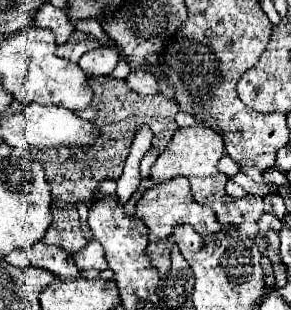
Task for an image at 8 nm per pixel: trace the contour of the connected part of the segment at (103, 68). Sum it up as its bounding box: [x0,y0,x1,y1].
[78,48,120,76]

